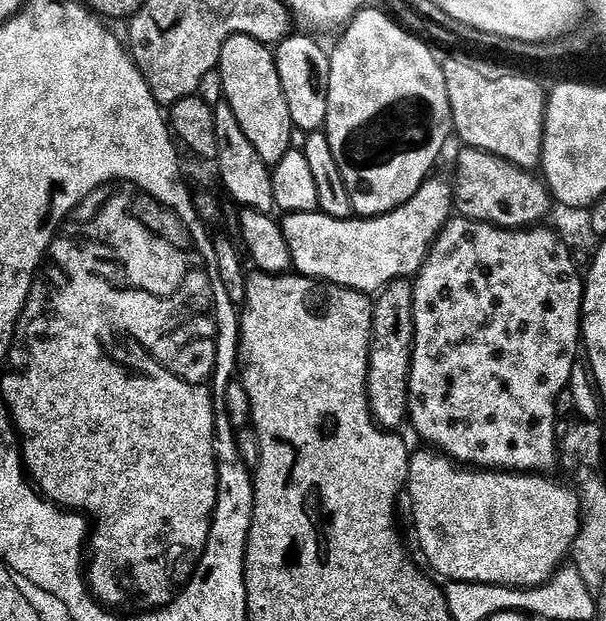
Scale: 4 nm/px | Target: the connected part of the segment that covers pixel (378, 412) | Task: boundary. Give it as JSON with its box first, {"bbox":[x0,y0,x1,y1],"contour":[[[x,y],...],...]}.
{"bbox":[369,278,413,432],"contour":[[[398,278],[396,282],[386,286],[376,295],[373,302],[373,342],[369,346],[369,409],[373,412],[373,420],[378,426],[394,432],[400,431],[401,425],[406,425],[409,416],[409,365],[413,359],[413,284],[408,278]]]}

